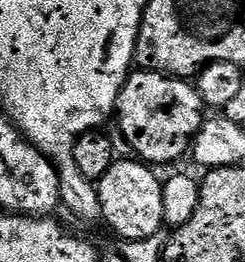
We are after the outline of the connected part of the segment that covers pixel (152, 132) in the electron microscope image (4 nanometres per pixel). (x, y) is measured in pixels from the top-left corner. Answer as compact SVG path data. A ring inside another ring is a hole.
M139 68L121 88L117 122L119 118L119 130L124 140L136 150L134 153L142 161L148 164L175 162L192 149L196 134L205 121L203 110L203 97L190 81Z

